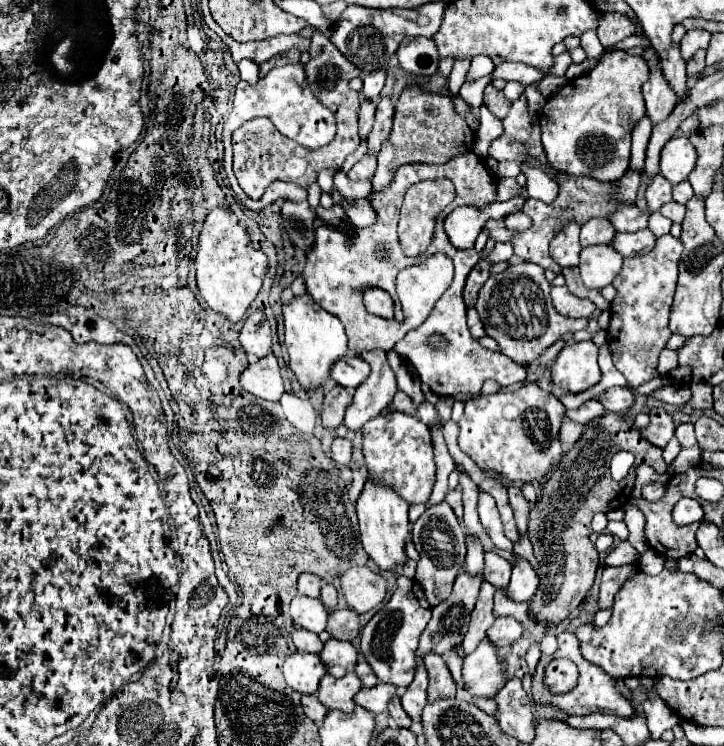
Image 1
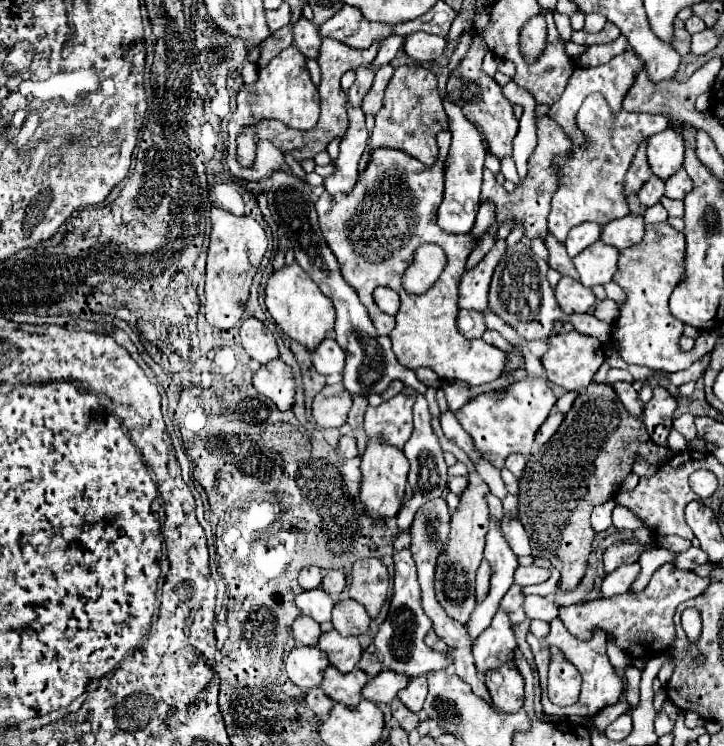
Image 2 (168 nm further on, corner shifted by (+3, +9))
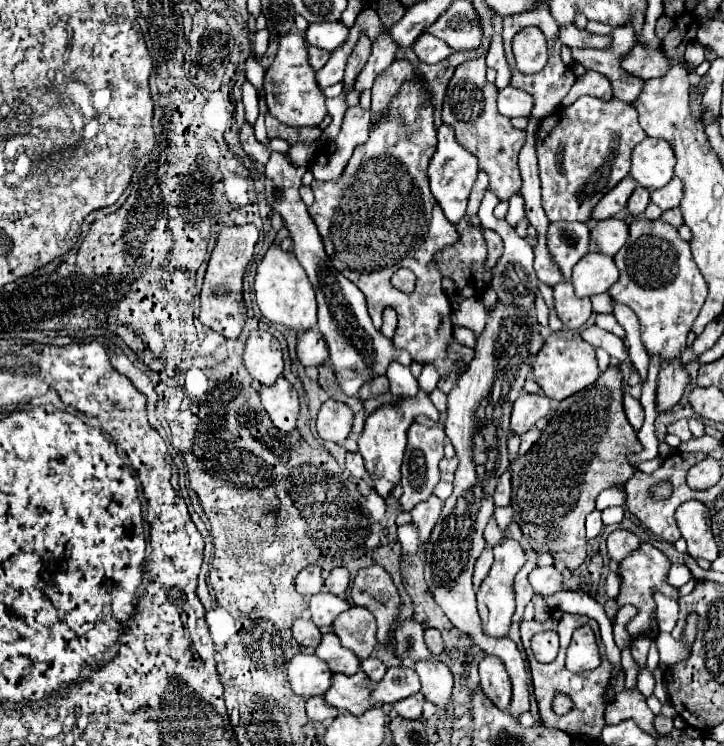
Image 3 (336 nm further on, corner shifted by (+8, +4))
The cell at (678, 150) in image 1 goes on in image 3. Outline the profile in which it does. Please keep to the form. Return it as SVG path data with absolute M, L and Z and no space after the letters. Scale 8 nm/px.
M646 137L632 151L630 175L638 185L654 191L664 187L674 175L676 157L666 141Z

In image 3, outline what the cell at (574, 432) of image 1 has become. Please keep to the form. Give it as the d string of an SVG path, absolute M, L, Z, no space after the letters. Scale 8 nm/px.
M530 429L530 431L526 431L526 433L522 435L522 443L520 443L520 451L518 451L518 453L520 453L520 455L526 453L526 451L538 441L538 437L540 437L540 431L538 431L538 429Z

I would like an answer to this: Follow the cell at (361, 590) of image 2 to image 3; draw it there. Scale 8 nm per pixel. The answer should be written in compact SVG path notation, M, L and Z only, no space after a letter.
M372 565L362 569L352 583L350 595L356 605L366 607L376 617L380 645L390 645L402 599L384 567Z

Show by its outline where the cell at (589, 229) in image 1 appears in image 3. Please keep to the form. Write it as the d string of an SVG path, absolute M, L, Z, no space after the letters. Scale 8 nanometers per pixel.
M556 221L548 225L546 245L564 279L570 279L572 267L588 253L588 241L590 229L586 223Z

